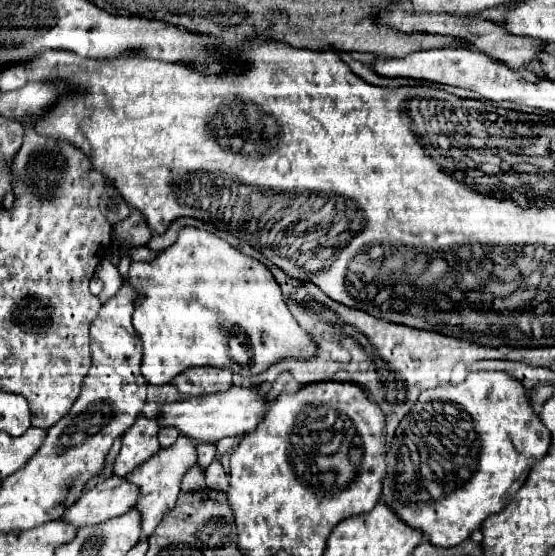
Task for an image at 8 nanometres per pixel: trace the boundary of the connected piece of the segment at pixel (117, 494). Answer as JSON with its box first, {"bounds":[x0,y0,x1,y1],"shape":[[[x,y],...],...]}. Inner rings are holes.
{"bounds":[62,476,138,528],"shape":[[[110,476],[104,482],[98,482],[92,490],[84,492],[72,506],[66,508],[62,520],[82,528],[84,524],[100,524],[110,518],[122,516],[128,512],[138,498],[138,488],[126,478]]]}

